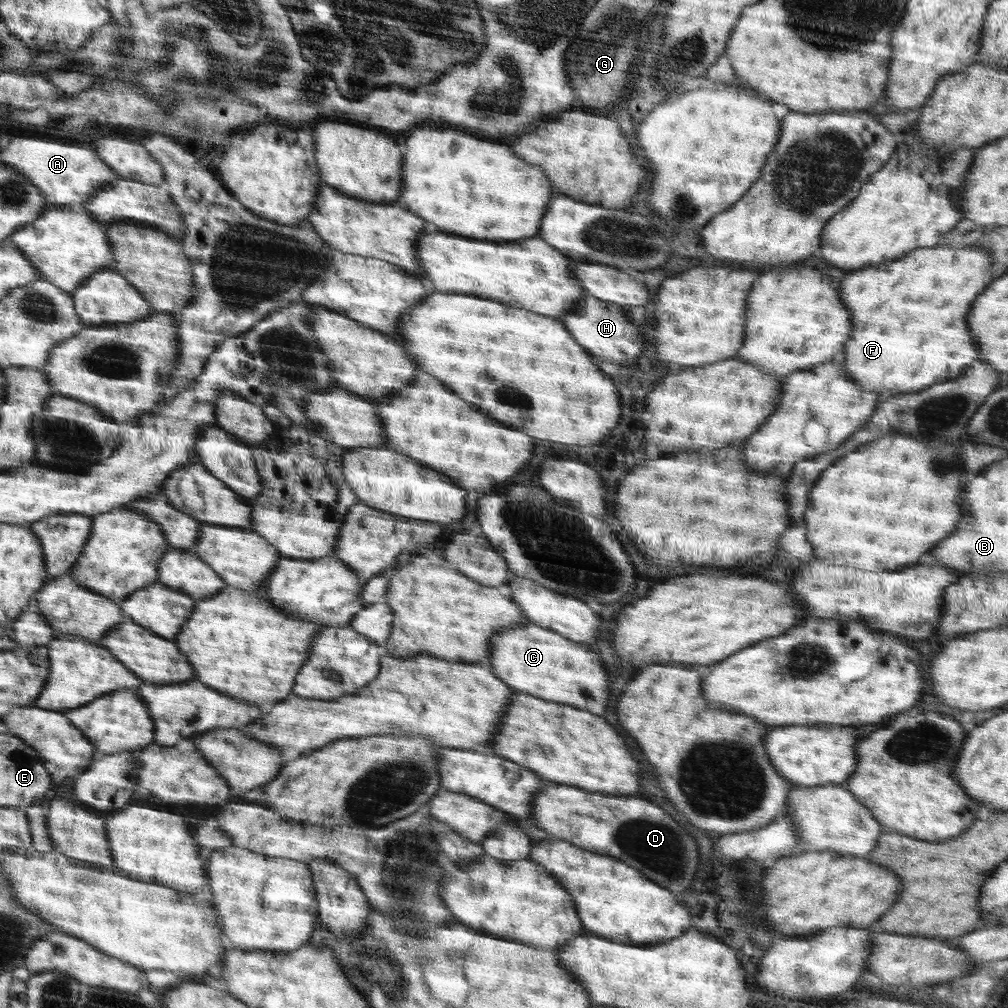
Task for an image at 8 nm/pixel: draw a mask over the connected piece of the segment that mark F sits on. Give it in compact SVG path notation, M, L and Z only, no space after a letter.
M975 245L916 248L892 262L849 272L841 281L841 301L853 314L853 329L850 329L849 340L839 357L850 379L885 399L903 393L918 393L927 386L959 378L967 367L979 360L977 340L964 322L966 312L974 298L999 273L1000 269L994 266L989 254Z

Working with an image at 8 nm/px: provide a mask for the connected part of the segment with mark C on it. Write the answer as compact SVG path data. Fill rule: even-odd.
M522 623L496 633L489 645L490 668L514 690L560 704L578 706L582 710L590 710L592 714L604 714L608 708L610 680L604 672L604 662L588 648L566 640L564 635L560 636L556 631L534 623Z

